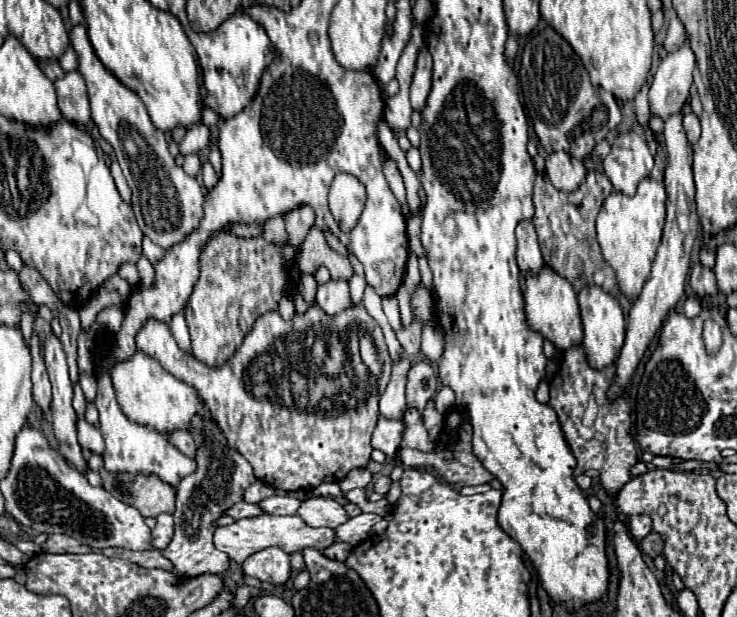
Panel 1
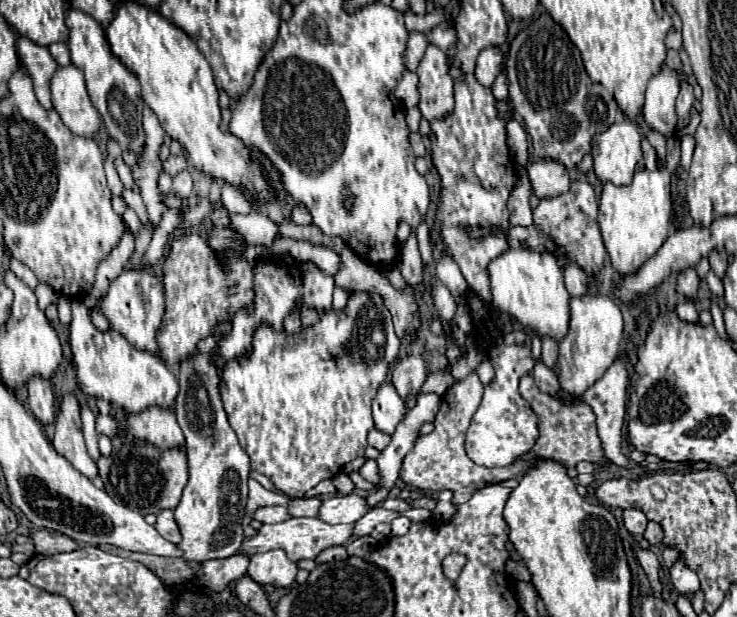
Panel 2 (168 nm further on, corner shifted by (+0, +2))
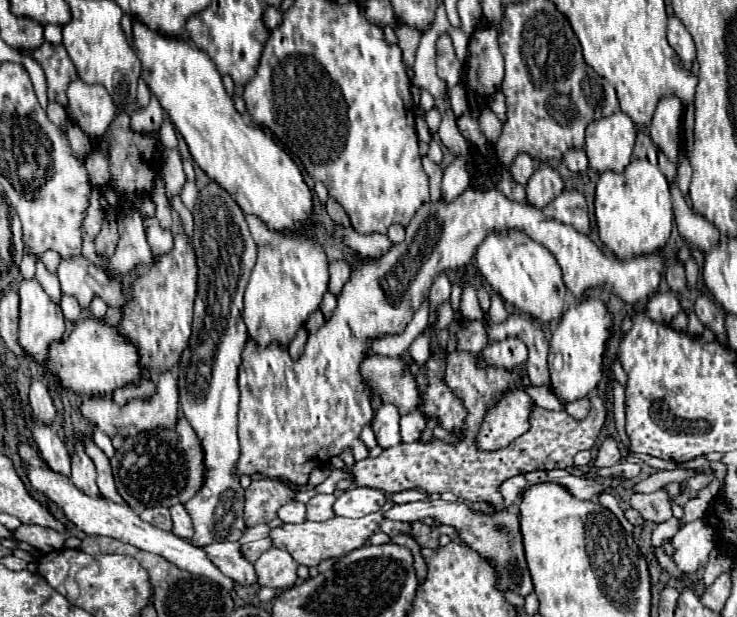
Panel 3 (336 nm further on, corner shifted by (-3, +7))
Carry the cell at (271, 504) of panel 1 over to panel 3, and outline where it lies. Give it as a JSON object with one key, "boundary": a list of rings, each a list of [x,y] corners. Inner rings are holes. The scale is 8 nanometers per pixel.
{"boundary":[[[317,495],[307,503],[307,519],[309,521],[327,521],[335,517],[333,513],[335,495]]]}

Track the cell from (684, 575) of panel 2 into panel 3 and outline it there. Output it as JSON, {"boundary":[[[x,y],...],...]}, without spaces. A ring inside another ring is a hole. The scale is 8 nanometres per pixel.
{"boundary":[[[697,519],[683,525],[673,537],[673,559],[677,567],[683,573],[695,573],[709,559],[709,553],[715,547],[715,539],[715,527],[707,523],[707,519]]]}

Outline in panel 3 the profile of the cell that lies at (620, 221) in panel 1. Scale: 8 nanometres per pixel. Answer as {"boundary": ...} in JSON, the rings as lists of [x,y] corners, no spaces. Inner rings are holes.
{"boundary":[[[633,159],[623,173],[605,171],[595,189],[595,219],[599,239],[619,259],[659,251],[671,235],[673,209],[669,185],[665,175],[659,171],[658,163],[654,165],[648,159]]]}

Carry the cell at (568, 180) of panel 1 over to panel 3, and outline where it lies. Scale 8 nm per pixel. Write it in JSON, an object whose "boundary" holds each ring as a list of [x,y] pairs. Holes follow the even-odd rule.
{"boundary":[[[541,167],[539,171],[535,171],[525,187],[527,203],[537,209],[549,205],[561,191],[563,191],[561,175],[551,167]]]}

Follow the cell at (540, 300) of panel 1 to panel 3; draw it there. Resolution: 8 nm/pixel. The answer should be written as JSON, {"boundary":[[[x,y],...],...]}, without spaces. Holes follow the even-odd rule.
{"boundary":[[[511,229],[507,233],[489,233],[485,241],[477,247],[475,265],[487,283],[511,305],[521,309],[523,313],[543,321],[557,323],[565,305],[565,285],[561,279],[561,269],[555,257],[543,245],[531,241],[523,231]]]}

